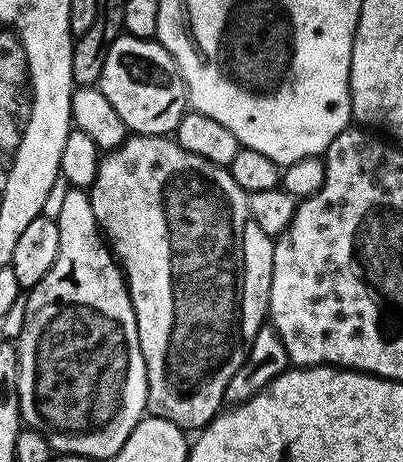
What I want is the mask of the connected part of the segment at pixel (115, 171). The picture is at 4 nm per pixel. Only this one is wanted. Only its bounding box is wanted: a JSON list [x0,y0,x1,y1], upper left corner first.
[89,133,274,431]

